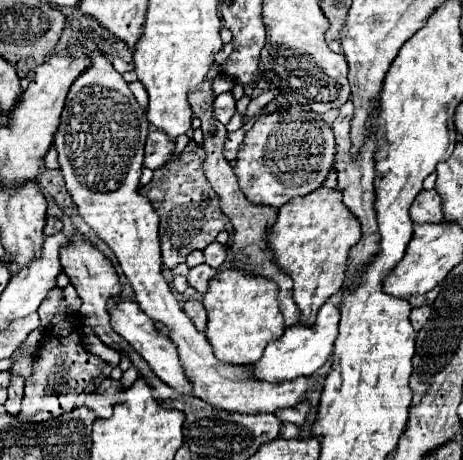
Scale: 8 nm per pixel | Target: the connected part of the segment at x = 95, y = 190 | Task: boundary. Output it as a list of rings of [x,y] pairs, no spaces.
[[[71,42],[69,48],[73,54],[89,54],[93,60],[93,66],[73,82],[65,100],[61,124],[53,140],[67,190],[79,208],[79,214],[115,252],[127,280],[135,290],[139,308],[151,320],[163,322],[171,330],[171,340],[177,344],[195,396],[209,402],[211,406],[243,414],[275,412],[279,408],[297,406],[307,394],[309,378],[267,384],[255,380],[243,366],[231,366],[217,360],[205,334],[191,324],[191,318],[179,306],[161,274],[159,216],[153,212],[151,202],[137,194],[143,166],[143,146],[149,132],[145,110],[131,94],[123,76],[101,52],[89,50],[79,42]]]

